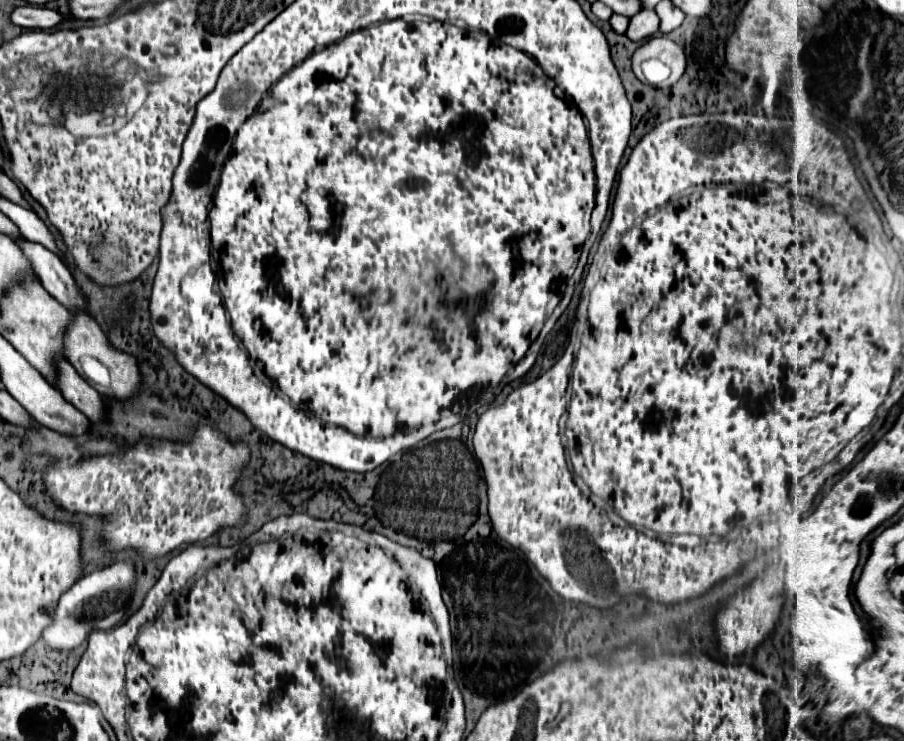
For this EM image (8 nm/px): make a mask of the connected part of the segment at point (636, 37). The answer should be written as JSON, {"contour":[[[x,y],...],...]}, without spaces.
{"contour":[[[641,10],[639,14],[635,14],[631,18],[631,24],[625,34],[633,42],[643,42],[643,40],[655,36],[657,32],[659,32],[659,18],[657,18],[655,10]]]}

